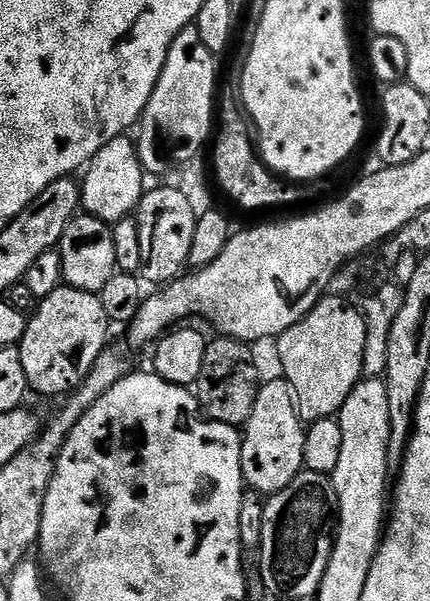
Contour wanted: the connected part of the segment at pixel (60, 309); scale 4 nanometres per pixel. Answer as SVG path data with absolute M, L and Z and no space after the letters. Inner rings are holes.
M61 286L49 294L49 298L38 301L33 315L27 321L27 329L18 350L21 354L21 366L25 366L27 387L32 393L40 392L43 396L66 397L78 388L79 383L91 373L91 367L108 347L107 328L109 321L101 306L98 295L94 292L82 292L70 286Z

